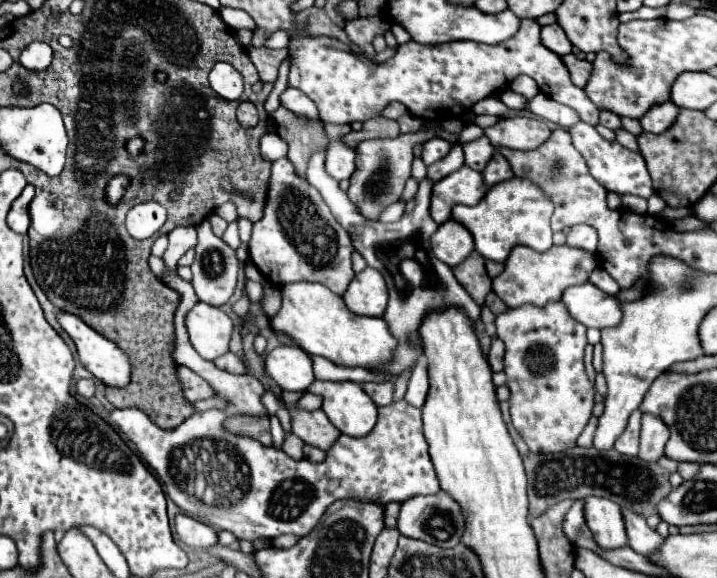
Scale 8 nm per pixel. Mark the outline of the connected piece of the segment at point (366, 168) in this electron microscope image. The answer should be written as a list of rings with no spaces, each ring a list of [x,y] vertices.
[[[427,129],[427,131],[417,131],[417,133],[407,133],[399,135],[395,139],[371,139],[371,141],[361,141],[357,145],[357,167],[355,173],[351,175],[351,185],[347,189],[349,199],[357,205],[359,213],[369,219],[377,219],[379,213],[401,199],[403,187],[407,179],[411,177],[411,163],[413,163],[413,147],[417,143],[425,143],[429,139],[439,137],[439,129]]]

